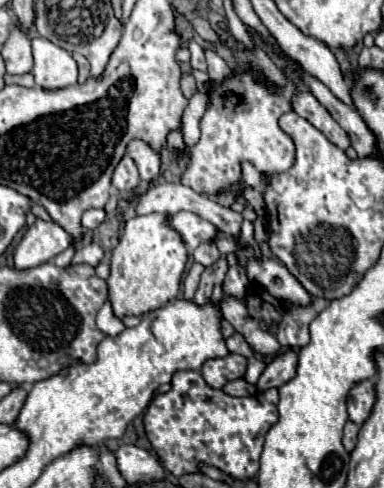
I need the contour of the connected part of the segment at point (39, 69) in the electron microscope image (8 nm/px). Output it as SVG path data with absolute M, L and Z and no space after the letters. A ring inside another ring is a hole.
M32 38L32 54L34 54L34 78L42 88L66 88L74 86L78 78L78 64L70 52L52 44L46 38Z

